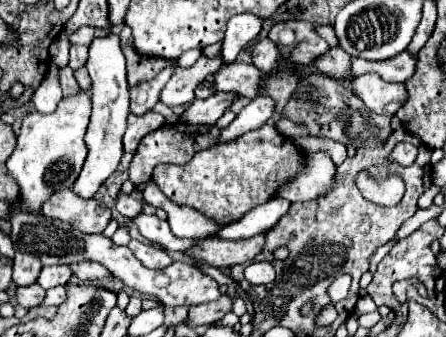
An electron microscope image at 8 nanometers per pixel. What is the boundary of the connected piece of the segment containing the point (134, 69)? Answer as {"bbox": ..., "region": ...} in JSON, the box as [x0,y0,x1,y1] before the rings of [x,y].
{"bbox":[124,26,170,84],"region":[[[124,26],[124,56],[126,56],[126,68],[128,68],[128,84],[138,84],[142,80],[150,80],[162,72],[170,60],[158,60],[158,58],[146,58],[140,56],[132,46],[132,32],[128,26]]]}

